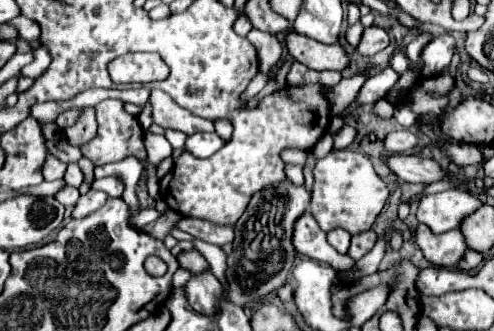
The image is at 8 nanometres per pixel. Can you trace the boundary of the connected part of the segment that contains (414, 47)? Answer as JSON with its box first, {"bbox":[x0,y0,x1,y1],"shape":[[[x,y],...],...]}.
{"bbox":[405,32,433,62],"shape":[[[421,32],[413,42],[409,42],[409,44],[407,44],[407,48],[405,48],[407,58],[409,58],[411,62],[419,62],[421,50],[429,44],[429,40],[431,40],[431,38],[433,38],[433,34],[431,34],[431,32]]]}

